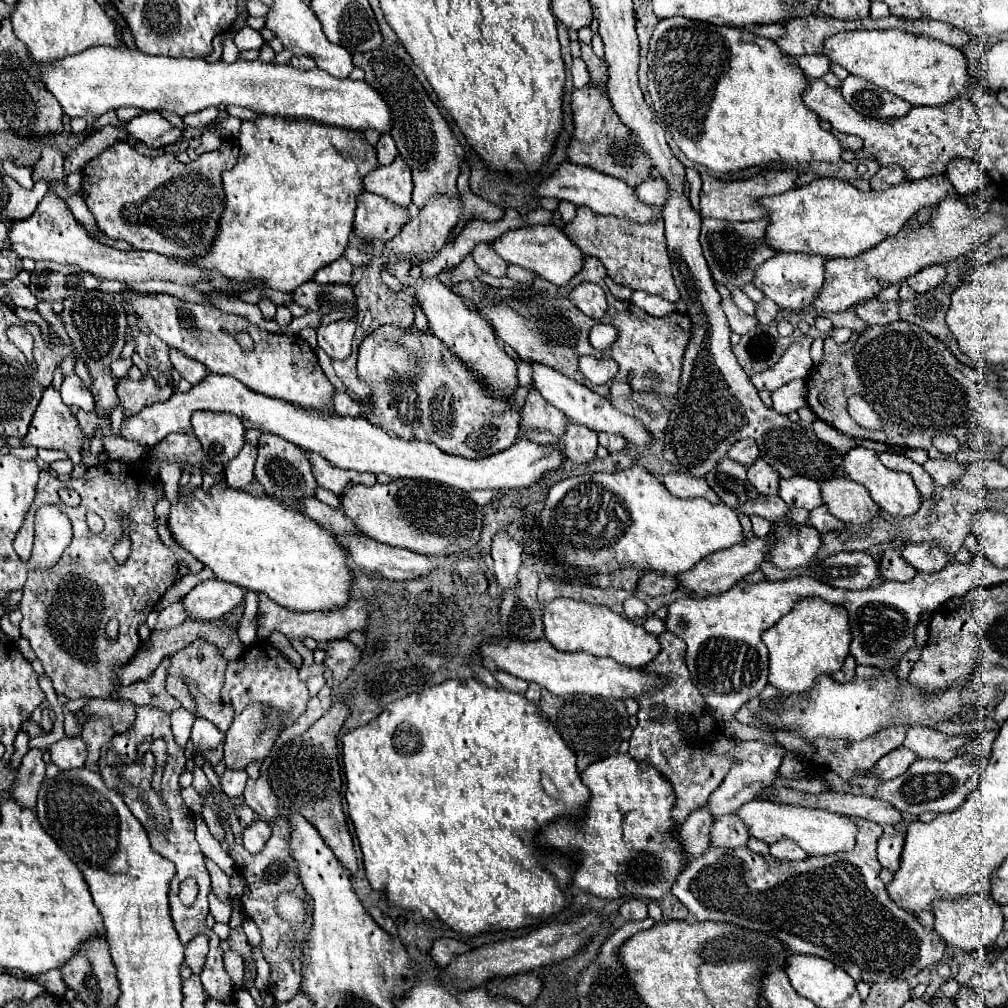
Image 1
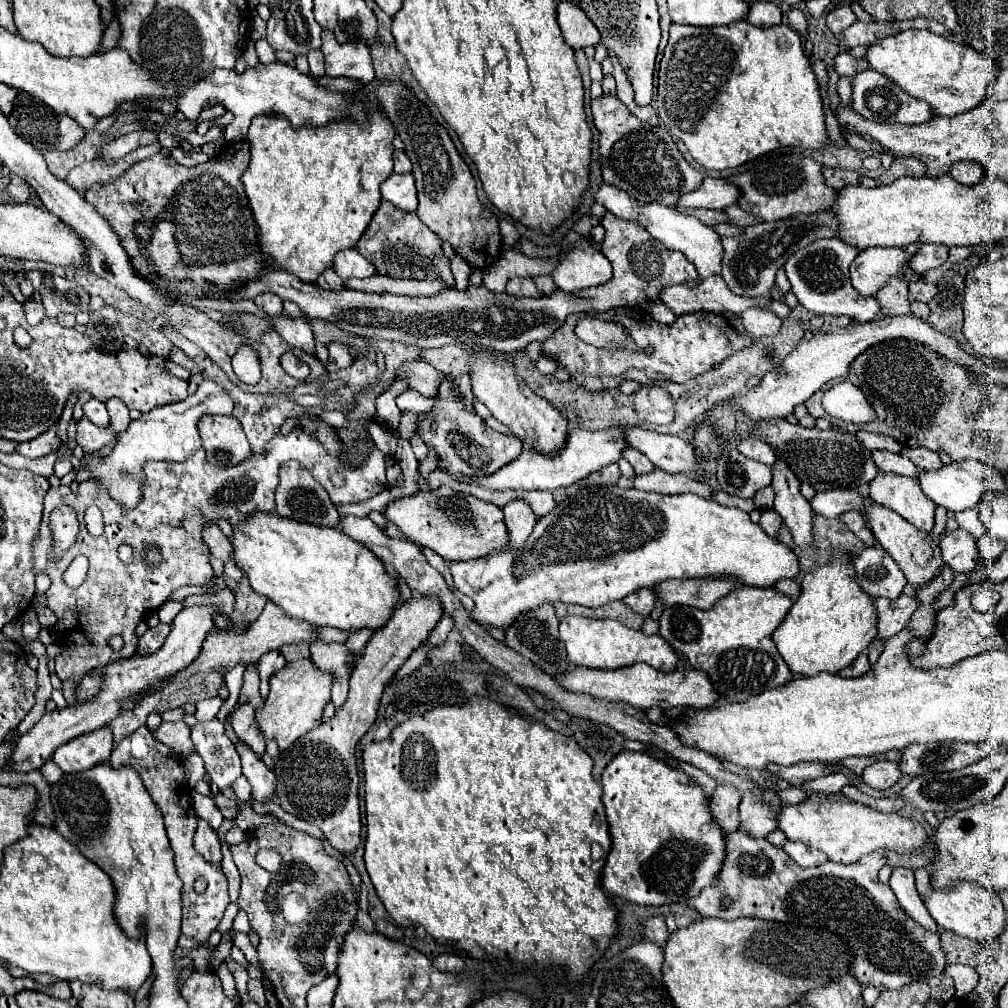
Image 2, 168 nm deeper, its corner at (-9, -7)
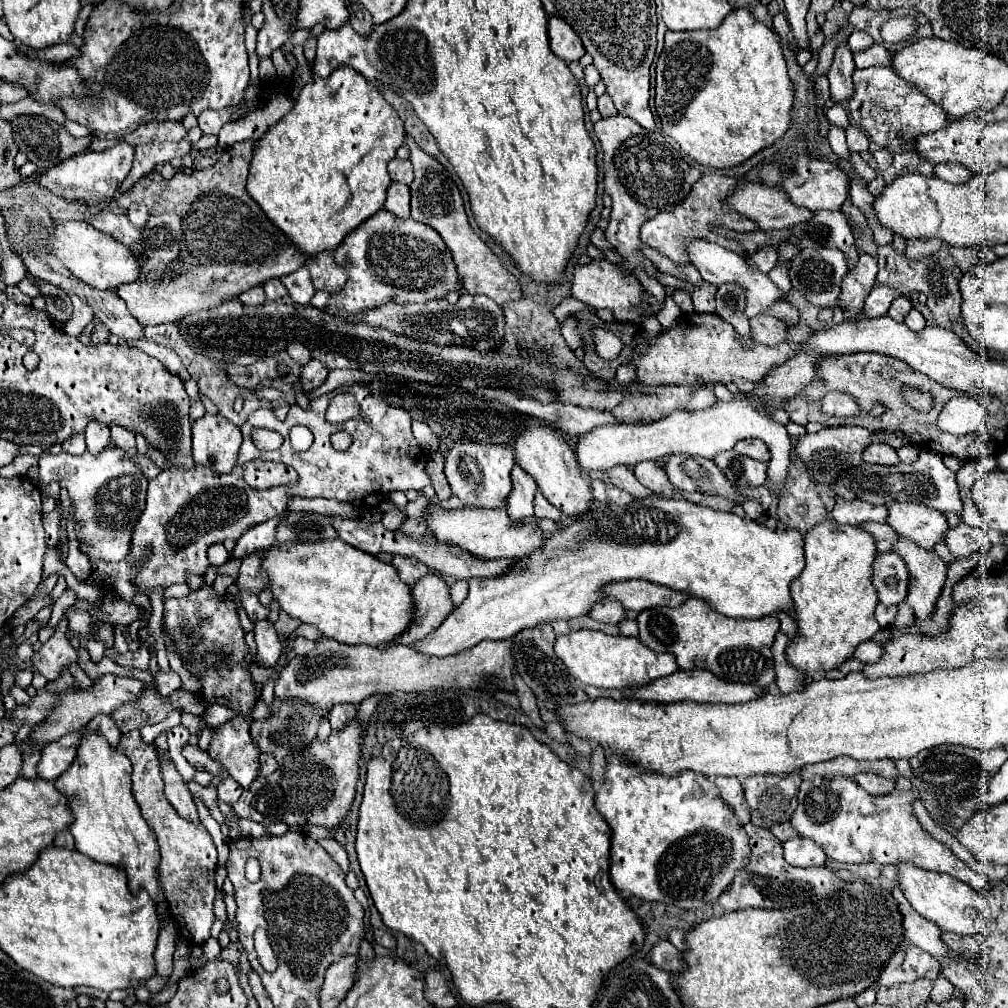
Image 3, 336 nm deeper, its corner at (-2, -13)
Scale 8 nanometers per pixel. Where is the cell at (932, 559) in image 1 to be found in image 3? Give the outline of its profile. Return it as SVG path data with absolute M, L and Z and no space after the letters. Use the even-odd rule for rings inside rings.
M959 523L957 527L949 529L949 533L947 533L945 539L947 539L945 543L947 543L949 551L955 555L955 559L969 557L975 551L987 553L993 547L989 535L983 529L969 527L965 523Z

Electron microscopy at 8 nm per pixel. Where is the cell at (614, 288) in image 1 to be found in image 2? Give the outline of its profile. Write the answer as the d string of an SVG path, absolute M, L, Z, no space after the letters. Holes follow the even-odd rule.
M580 241L580 245L574 245L568 253L558 255L552 279L558 289L574 293L610 281L612 265L598 249Z

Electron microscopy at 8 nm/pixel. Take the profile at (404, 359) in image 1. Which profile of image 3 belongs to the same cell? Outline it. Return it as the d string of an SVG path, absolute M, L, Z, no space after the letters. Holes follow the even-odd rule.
M465 441L453 445L445 457L445 475L453 495L457 495L469 507L503 507L507 493L511 493L511 469L515 465L515 453L505 445L481 445Z

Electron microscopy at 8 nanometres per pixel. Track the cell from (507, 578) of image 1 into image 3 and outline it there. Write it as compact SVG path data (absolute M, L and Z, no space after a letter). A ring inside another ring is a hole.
M519 465L513 467L511 479L513 479L513 491L507 499L505 509L515 521L523 521L525 517L533 515L533 497L535 497L537 485L535 485L535 479Z

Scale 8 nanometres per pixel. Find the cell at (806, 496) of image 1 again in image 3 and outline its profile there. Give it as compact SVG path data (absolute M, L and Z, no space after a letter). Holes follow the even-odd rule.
M839 501L835 503L835 509L831 511L831 517L837 523L851 523L851 525L861 525L865 521L875 521L875 523L885 523L887 519L887 507L885 505L871 505L863 501Z

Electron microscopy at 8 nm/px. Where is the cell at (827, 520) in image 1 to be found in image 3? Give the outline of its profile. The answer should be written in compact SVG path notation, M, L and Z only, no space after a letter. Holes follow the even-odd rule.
M863 523L861 527L875 537L877 553L891 551L895 541L899 541L899 533L895 533L895 529L891 529L891 525L887 525L887 523L885 525L881 525L881 523Z

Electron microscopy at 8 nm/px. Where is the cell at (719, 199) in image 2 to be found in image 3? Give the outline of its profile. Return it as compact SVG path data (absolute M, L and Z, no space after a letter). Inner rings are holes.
M749 181L741 183L739 189L727 197L727 203L735 211L759 223L759 229L763 231L787 229L789 225L799 225L815 215L811 209L799 209L797 205L791 205L791 201L787 201L779 189Z

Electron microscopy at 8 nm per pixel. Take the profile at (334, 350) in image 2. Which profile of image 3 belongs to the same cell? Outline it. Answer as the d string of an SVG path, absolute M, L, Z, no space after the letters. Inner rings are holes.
M311 359L303 369L301 369L301 375L299 375L299 385L303 391L311 391L311 389L317 389L325 377L327 377L329 369L317 361L317 359Z

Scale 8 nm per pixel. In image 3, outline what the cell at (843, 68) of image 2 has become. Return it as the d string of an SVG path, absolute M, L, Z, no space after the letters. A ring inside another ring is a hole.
M871 45L865 51L855 51L853 57L857 69L865 69L871 65L883 65L883 67L891 65L891 53L883 45Z

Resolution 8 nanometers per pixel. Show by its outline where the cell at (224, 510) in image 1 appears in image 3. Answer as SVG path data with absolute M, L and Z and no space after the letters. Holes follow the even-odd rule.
M341 539L317 543L283 543L281 547L273 545L263 559L263 571L269 575L273 597L279 601L281 609L303 623L315 625L325 637L331 637L339 643L385 647L395 643L395 639L403 635L403 631L407 631L407 627L413 623L413 587L399 579L395 565L383 563L375 555L363 553Z

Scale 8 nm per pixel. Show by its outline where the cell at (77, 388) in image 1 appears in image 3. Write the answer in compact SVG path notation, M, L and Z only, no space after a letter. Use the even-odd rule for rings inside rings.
M91 421L85 429L85 441L87 441L87 451L91 455L99 455L103 449L107 449L111 437L109 437L109 427L97 421Z

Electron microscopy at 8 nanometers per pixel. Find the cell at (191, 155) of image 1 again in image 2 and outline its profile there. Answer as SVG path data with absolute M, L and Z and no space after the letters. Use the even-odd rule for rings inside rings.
M172 149L172 157L180 163L180 165L186 165L186 167L196 167L204 161L208 161L208 155L202 153L202 151L182 151L182 149Z

